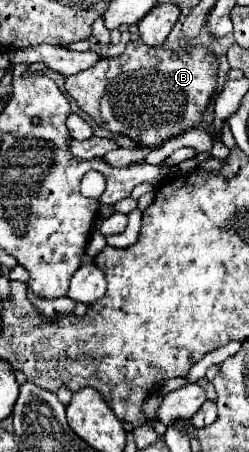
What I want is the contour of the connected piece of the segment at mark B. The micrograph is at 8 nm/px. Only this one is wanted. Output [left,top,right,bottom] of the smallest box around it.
[65,43,217,149]

